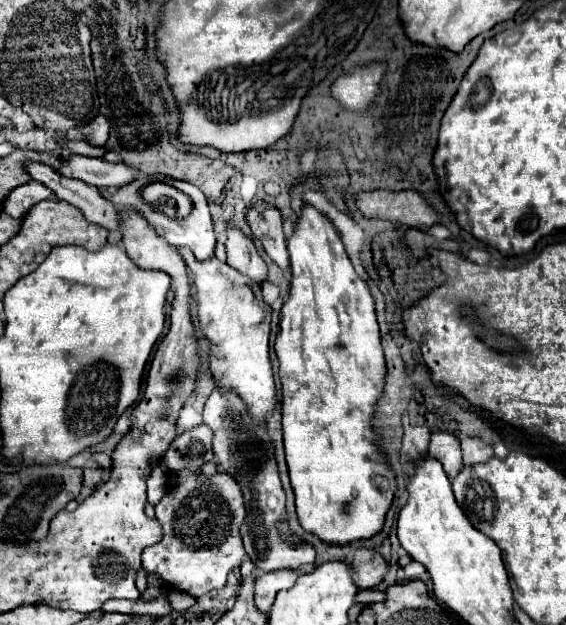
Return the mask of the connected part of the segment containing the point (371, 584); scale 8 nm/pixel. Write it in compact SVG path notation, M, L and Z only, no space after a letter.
M358 549L352 559L356 571L356 583L360 589L374 589L380 585L388 573L388 563L380 551L374 549Z

